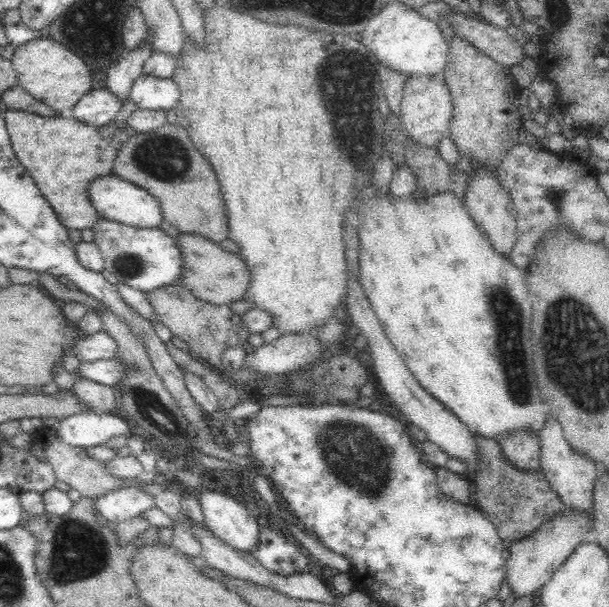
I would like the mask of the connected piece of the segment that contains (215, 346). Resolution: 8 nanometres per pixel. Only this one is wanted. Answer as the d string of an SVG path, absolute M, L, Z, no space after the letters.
M168 284L164 288L158 288L158 290L146 293L146 296L152 303L159 322L168 327L173 336L184 340L194 355L206 361L207 364L214 366L216 370L224 370L221 354L227 348L240 346L249 352L255 350L255 347L250 345L248 341L250 331L246 329L246 325L241 326L239 322L240 316L233 312L227 304L215 305L200 300L182 284Z

